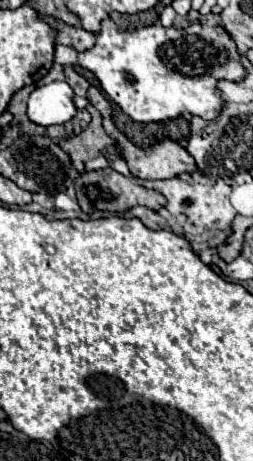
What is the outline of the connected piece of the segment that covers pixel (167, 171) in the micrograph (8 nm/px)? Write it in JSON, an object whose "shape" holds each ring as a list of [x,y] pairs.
{"shape":[[[88,87],[86,99],[102,113],[102,117],[104,117],[104,129],[106,129],[106,133],[122,147],[124,159],[126,159],[126,163],[128,163],[128,167],[130,167],[130,173],[132,173],[134,177],[160,181],[160,179],[180,177],[180,173],[190,173],[190,171],[196,169],[196,163],[194,163],[194,159],[190,157],[190,153],[188,153],[182,145],[178,145],[178,143],[174,143],[174,141],[170,141],[170,139],[158,139],[158,141],[156,141],[152,147],[148,147],[148,149],[140,149],[140,147],[136,147],[132,141],[128,141],[128,139],[116,129],[116,125],[114,125],[114,121],[112,121],[112,105],[110,105],[110,101],[102,95],[102,91],[100,91],[98,87]]]}

